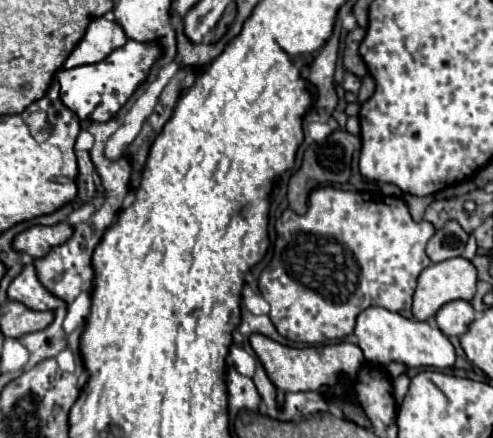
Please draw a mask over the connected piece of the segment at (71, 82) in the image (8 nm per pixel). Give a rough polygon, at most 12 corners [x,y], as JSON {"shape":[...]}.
{"shape":[[128,40],[98,64],[56,72],[80,120],[108,122],[160,60]]}

